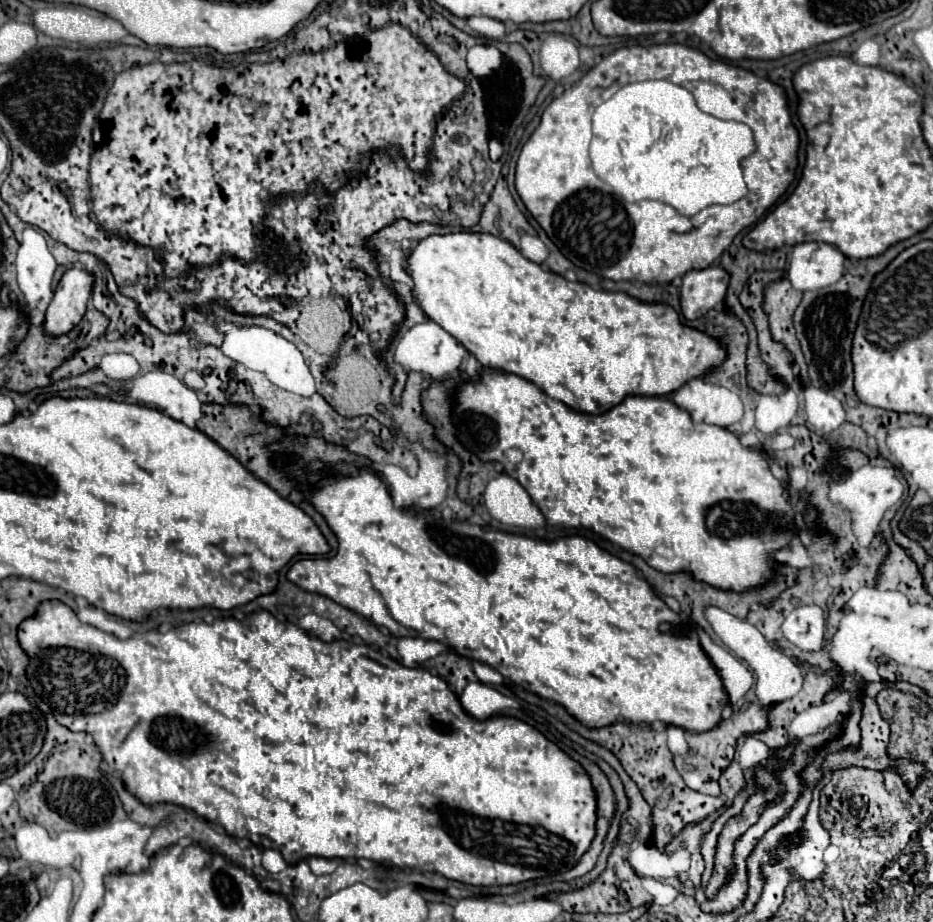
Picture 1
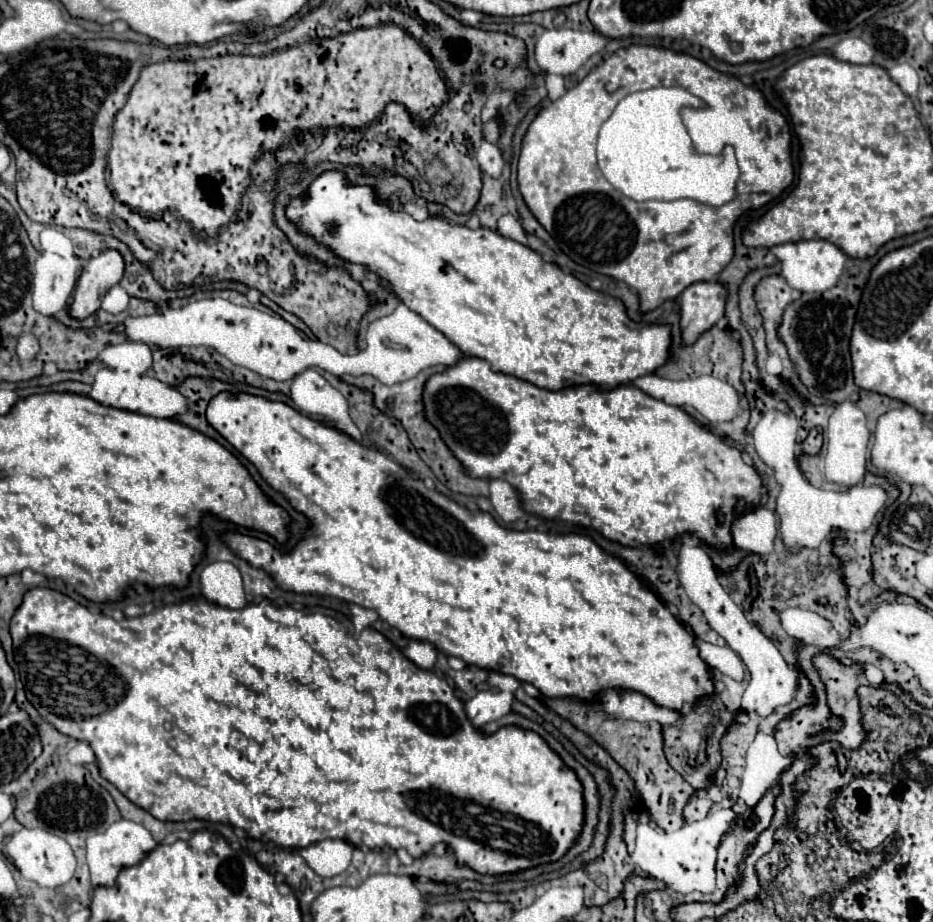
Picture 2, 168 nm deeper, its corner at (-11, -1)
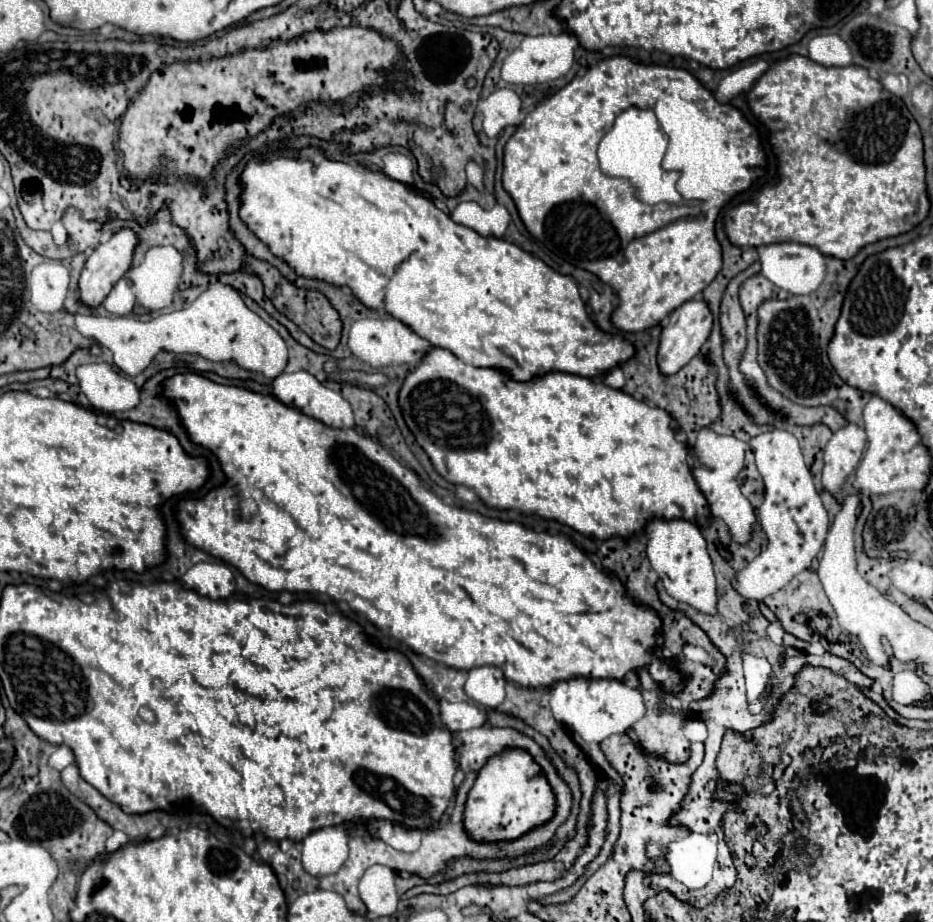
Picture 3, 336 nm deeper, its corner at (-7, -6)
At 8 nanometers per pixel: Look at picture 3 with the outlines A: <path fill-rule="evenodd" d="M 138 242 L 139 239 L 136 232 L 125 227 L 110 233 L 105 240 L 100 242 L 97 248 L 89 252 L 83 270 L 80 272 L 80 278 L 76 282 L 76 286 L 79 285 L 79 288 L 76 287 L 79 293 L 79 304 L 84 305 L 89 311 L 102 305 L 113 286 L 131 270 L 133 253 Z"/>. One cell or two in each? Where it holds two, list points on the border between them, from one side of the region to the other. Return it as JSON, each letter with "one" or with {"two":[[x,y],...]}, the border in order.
{"A":"one"}

